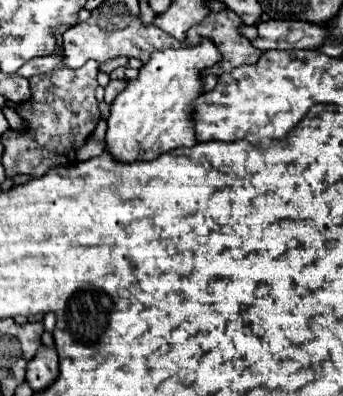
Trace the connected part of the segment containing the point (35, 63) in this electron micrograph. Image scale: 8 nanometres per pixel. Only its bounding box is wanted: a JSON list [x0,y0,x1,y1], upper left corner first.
[18,54,64,78]

